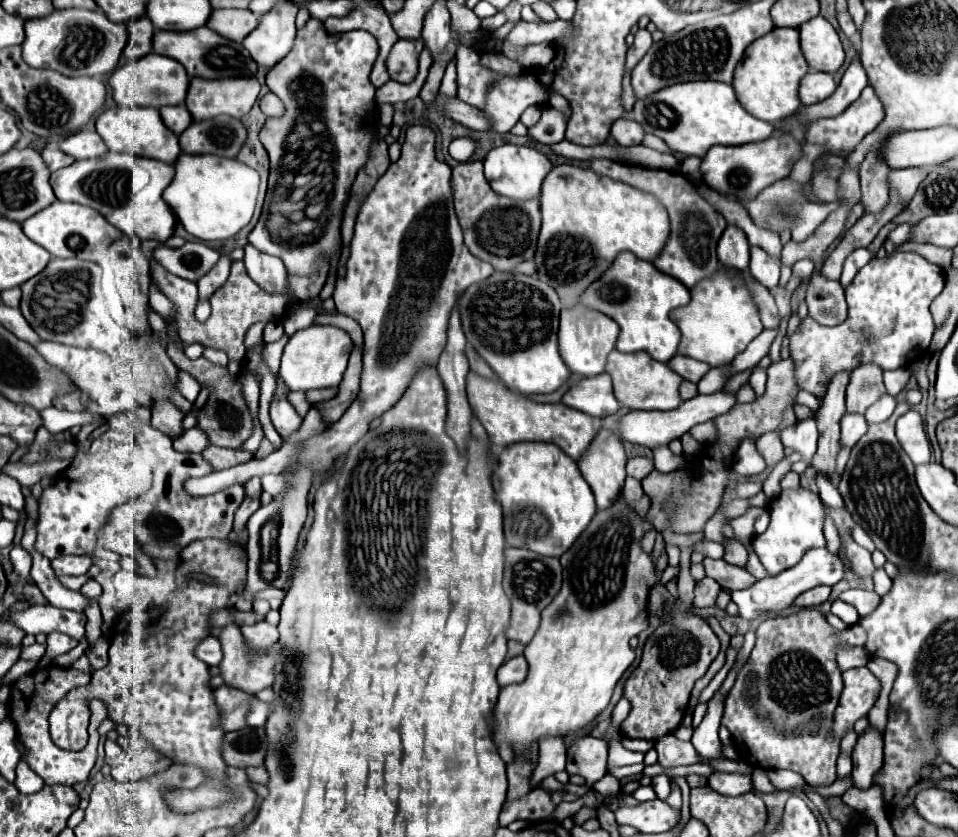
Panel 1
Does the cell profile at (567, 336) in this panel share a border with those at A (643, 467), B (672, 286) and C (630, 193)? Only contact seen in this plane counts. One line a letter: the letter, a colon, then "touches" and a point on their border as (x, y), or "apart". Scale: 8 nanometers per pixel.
A: apart
B: touches (607, 316)
C: touches (571, 305)

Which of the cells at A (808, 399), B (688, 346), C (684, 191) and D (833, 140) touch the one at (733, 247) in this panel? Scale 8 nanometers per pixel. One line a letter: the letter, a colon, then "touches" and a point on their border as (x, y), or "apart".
A: apart
B: touches (733, 269)
C: touches (716, 245)
D: apart

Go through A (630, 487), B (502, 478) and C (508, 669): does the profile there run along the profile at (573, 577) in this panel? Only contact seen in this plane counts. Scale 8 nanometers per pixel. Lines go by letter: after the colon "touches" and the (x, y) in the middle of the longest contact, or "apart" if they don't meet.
A: touches (625, 501)
B: touches (580, 533)
C: touches (525, 675)

